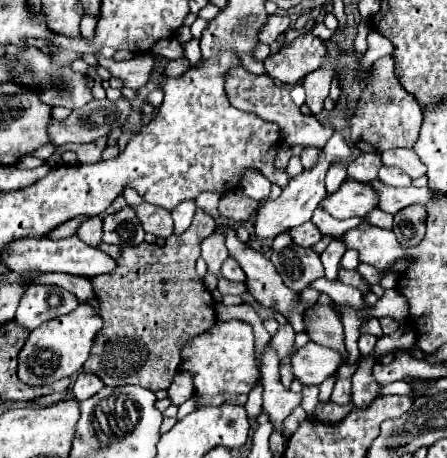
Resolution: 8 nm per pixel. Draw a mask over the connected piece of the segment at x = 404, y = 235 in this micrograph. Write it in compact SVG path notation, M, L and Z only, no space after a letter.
M411 206L411 208L403 208L403 212L395 214L395 224L393 224L393 232L397 234L397 240L401 246L405 248L413 248L417 246L423 236L425 236L425 218L427 212L423 206Z

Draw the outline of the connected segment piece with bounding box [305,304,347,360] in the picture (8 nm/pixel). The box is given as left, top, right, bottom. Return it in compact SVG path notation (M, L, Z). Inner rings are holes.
M321 304L313 306L305 316L305 324L307 324L307 334L313 342L339 350L347 360L347 350L343 346L343 324L333 308Z

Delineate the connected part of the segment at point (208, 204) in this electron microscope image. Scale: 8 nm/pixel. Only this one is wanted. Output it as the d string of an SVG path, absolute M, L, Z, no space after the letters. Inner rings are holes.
M203 192L203 194L199 194L199 196L197 196L195 204L197 204L197 208L201 208L203 212L207 212L209 216L219 218L219 210L217 210L219 194L215 194L215 192Z

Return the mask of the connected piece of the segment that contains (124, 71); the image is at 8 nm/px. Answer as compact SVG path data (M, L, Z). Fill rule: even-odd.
M99 52L95 53L99 66L111 70L113 76L121 78L127 88L141 88L147 84L151 68L153 68L153 54L137 54L135 58L127 60L127 66L117 66L115 60L104 58ZM131 80L131 82L129 82Z

